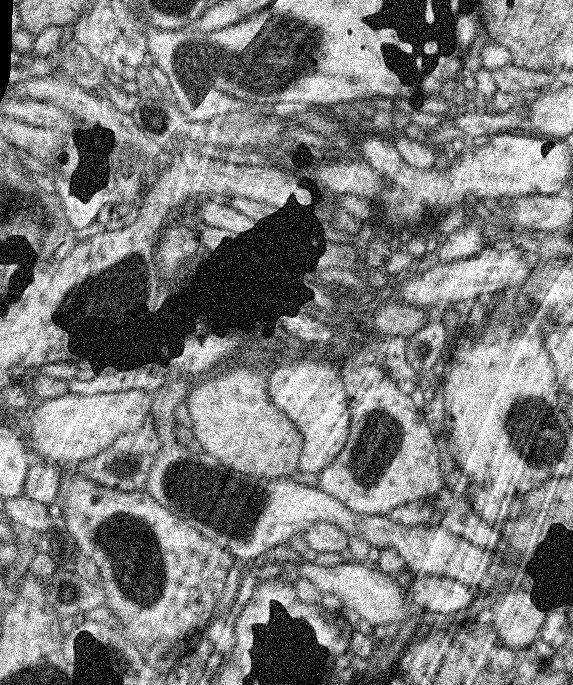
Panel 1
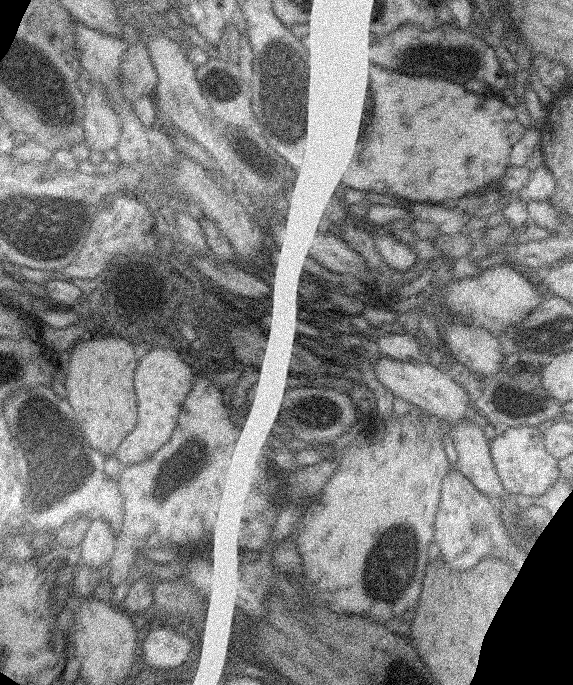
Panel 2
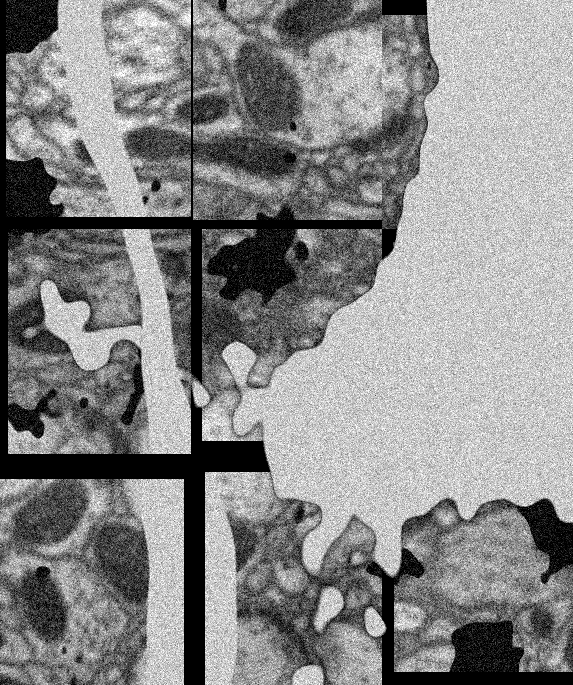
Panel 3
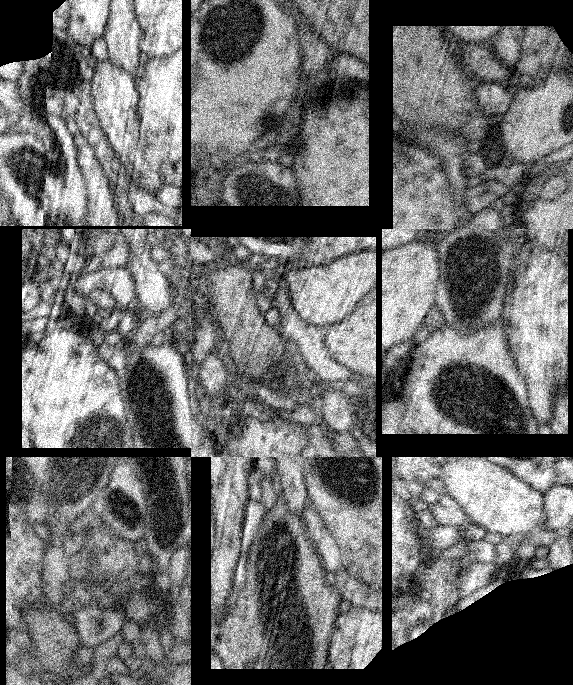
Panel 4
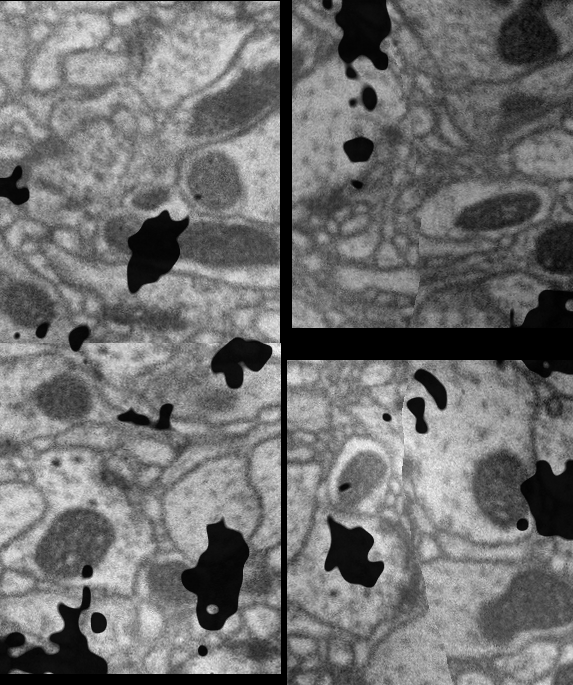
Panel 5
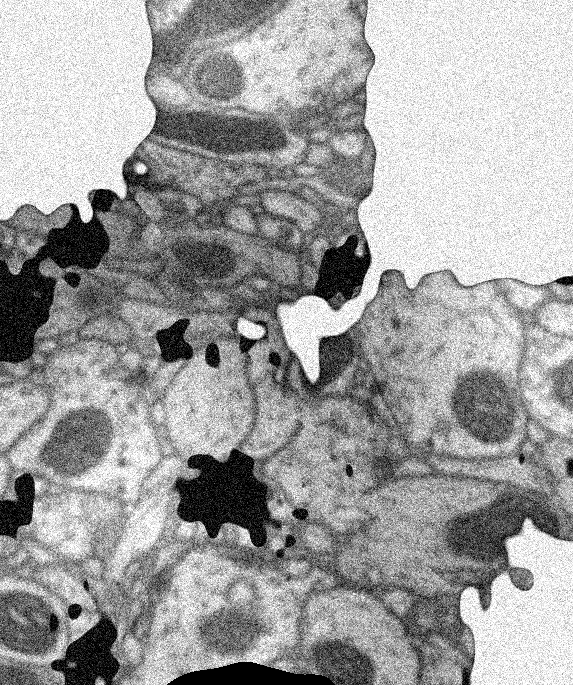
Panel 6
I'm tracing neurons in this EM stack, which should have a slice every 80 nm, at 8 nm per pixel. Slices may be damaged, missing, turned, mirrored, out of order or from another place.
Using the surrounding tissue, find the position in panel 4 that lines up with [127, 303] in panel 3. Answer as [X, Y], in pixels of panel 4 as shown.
[272, 433]

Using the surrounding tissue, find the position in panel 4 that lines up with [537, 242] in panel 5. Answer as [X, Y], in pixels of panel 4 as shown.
[59, 93]

